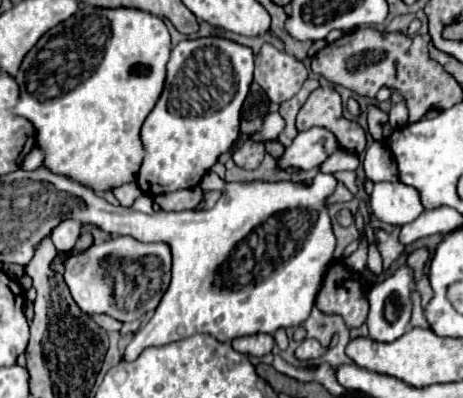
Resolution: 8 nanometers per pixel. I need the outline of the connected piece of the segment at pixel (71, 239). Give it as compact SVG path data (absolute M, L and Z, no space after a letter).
M66 219L60 225L56 225L52 229L52 241L54 241L56 249L62 253L68 253L80 235L80 229L82 229L82 225L78 225L78 221L74 221L74 219Z

